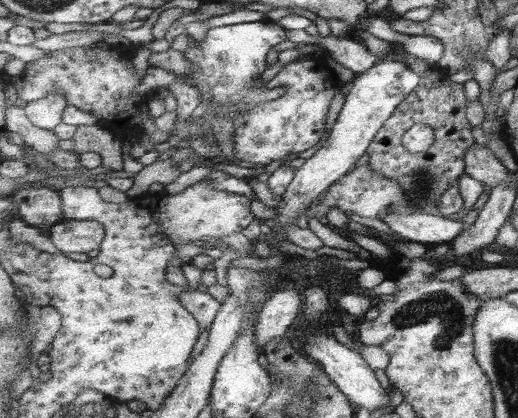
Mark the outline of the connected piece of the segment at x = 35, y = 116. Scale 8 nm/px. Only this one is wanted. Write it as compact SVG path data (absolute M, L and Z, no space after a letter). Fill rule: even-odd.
M52 94L38 102L26 104L25 112L30 121L48 131L55 130L58 124L63 123L63 113L69 105L68 98L64 94Z

